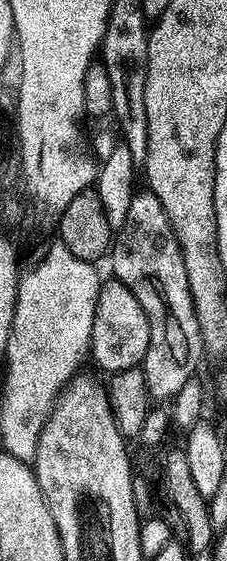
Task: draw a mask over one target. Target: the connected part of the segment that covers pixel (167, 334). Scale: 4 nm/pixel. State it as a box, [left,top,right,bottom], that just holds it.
[111,190,203,402]

